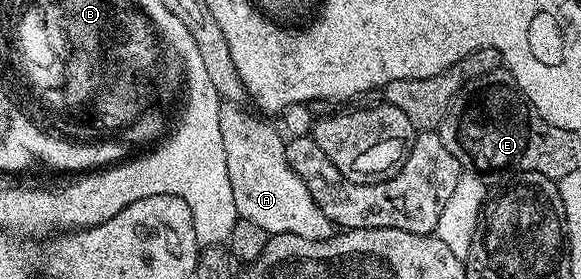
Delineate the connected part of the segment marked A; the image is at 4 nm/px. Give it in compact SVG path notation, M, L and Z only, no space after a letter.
M224 102L221 109L221 141L225 141L225 165L229 169L229 185L233 185L233 205L237 205L237 213L241 219L245 221L253 221L253 225L261 225L261 229L267 231L268 236L280 235L281 233L293 233L300 235L306 239L327 239L333 234L333 224L329 221L329 217L325 217L325 213L321 213L321 209L313 201L313 197L309 193L309 189L305 187L305 181L301 181L301 177L297 175L289 165L287 160L287 145L284 136L279 136L279 131L271 123L262 123L255 116L250 115L244 108L237 103Z

